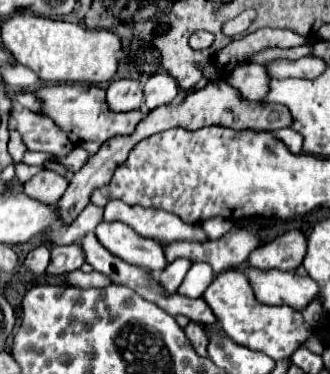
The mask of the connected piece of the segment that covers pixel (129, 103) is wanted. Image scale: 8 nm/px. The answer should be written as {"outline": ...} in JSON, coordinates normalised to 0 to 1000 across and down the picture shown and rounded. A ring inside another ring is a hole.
{"outline":[[[348,214],[324,235],[324,278],[342,299],[397,299],[433,283],[433,230],[415,214]]]}

